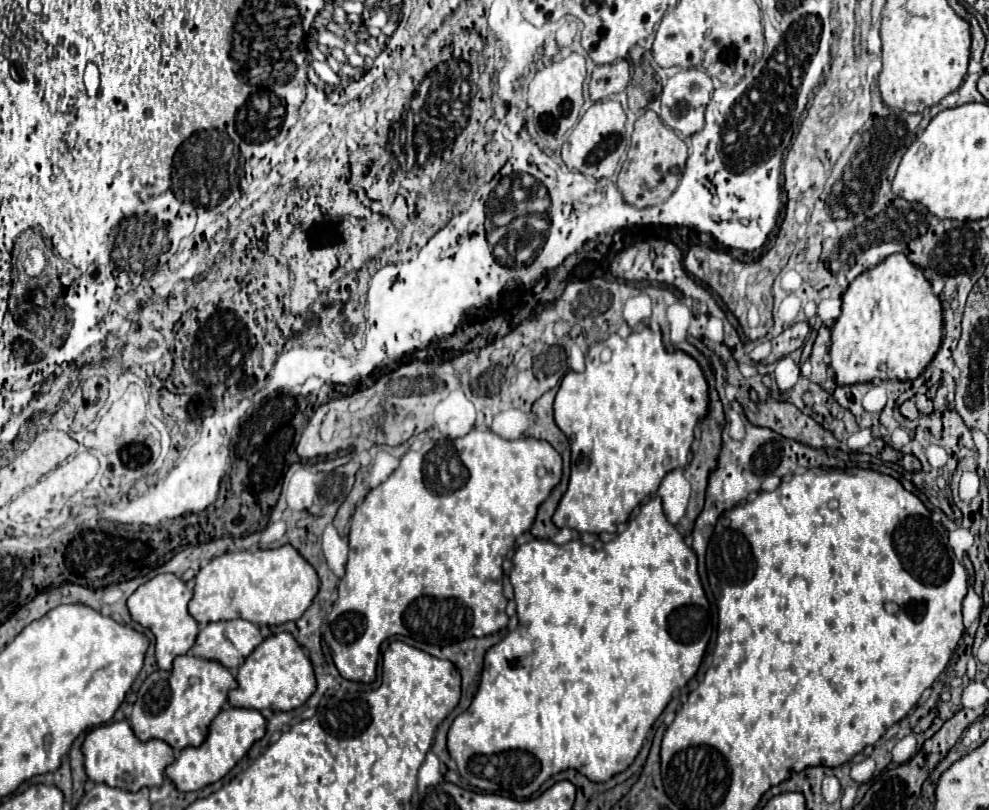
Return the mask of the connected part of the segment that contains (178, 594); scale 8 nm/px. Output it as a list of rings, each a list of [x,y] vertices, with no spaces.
[[[158,574],[128,598],[132,620],[140,622],[144,628],[150,628],[156,636],[156,662],[160,670],[170,670],[174,658],[188,654],[188,650],[194,646],[194,636],[198,636],[198,622],[188,612],[192,594],[194,592],[178,576]]]

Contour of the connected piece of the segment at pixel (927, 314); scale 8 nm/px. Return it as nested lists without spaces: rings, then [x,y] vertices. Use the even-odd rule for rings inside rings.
[[[892,254],[882,264],[862,272],[842,296],[842,314],[832,328],[830,366],[840,386],[874,382],[874,380],[916,380],[936,356],[942,344],[942,304],[932,292],[922,270],[904,254]]]

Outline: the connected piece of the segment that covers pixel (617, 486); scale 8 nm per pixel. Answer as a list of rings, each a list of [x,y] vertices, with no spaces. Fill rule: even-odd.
[[[644,328],[642,332],[634,332],[628,338],[620,338],[618,334],[612,334],[608,340],[596,344],[594,348],[590,348],[588,356],[586,356],[586,370],[584,372],[568,372],[560,384],[560,390],[556,394],[554,400],[554,420],[558,424],[558,428],[566,434],[568,442],[570,442],[570,450],[572,450],[572,474],[570,474],[570,484],[566,494],[562,496],[558,510],[552,518],[552,522],[558,528],[572,528],[578,532],[590,532],[590,534],[600,534],[600,532],[616,532],[620,524],[628,522],[630,512],[644,502],[644,498],[648,498],[652,492],[658,490],[658,484],[662,482],[662,478],[666,476],[666,472],[672,472],[674,468],[686,468],[688,464],[688,454],[690,454],[690,446],[694,442],[694,428],[696,424],[702,420],[702,416],[706,416],[708,412],[708,382],[704,378],[704,372],[700,368],[700,364],[686,352],[678,350],[678,352],[668,352],[662,344],[662,334],[660,332],[652,332],[650,328]],[[602,348],[610,348],[612,350],[612,358],[610,362],[600,362],[600,352]]]

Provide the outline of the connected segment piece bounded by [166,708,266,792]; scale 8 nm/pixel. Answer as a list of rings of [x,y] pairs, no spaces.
[[[224,708],[210,724],[206,742],[200,748],[184,748],[180,758],[166,768],[166,776],[174,782],[180,792],[194,792],[212,782],[222,780],[250,750],[250,746],[260,740],[266,732],[266,720],[258,710],[246,708]]]

